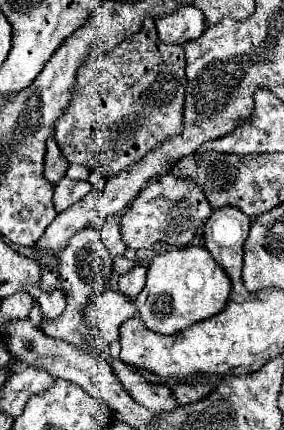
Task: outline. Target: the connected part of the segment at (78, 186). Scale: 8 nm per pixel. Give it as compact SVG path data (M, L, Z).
M63 176L61 182L55 186L55 196L53 196L57 212L65 212L69 206L79 202L89 190L91 190L91 186L87 180L75 182L75 180L69 180L67 176Z

